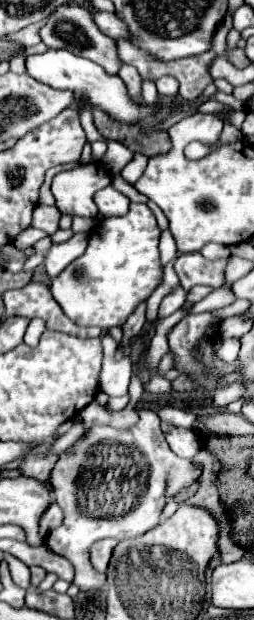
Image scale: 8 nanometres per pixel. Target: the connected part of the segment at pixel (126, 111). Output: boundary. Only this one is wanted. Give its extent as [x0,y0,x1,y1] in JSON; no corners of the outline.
[25,50,157,122]

